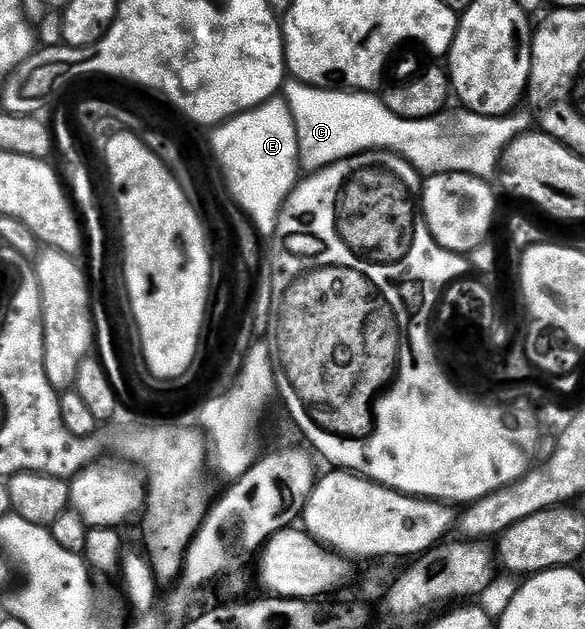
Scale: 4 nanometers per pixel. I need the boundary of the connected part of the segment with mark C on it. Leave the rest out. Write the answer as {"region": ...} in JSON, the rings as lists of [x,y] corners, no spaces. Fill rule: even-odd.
{"region":[[[292,77],[286,80],[283,97],[296,125],[299,165],[307,173],[365,151],[385,150],[403,156],[418,174],[425,177],[469,174],[487,181],[496,176],[507,144],[529,127],[521,113],[500,117],[481,114],[471,117],[471,112],[468,115],[445,114],[432,123],[401,118],[387,109],[384,100],[372,92],[315,87]]]}

